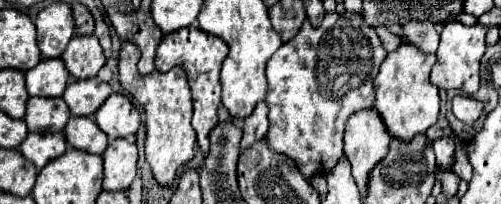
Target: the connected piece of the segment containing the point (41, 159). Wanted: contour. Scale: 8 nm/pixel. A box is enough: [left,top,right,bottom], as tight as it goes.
[19,133,67,169]

